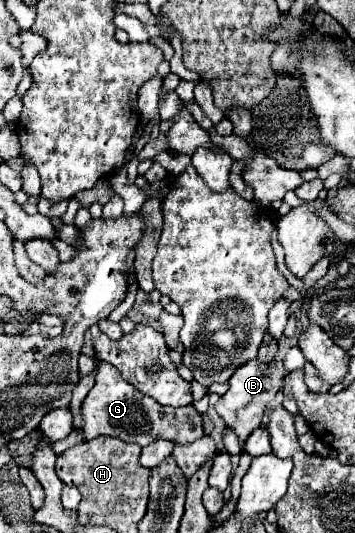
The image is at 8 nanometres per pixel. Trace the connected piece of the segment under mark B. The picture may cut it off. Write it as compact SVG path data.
M257 359L241 365L233 377L229 379L229 391L217 401L215 409L217 413L221 415L221 419L231 427L235 429L237 437L239 437L239 445L241 445L241 453L245 451L245 441L249 437L249 433L253 433L253 429L261 427L261 417L263 417L263 411L267 409L269 401L277 395L277 391L281 389L283 385L283 363L275 363L275 365L265 365L265 363L259 363Z

